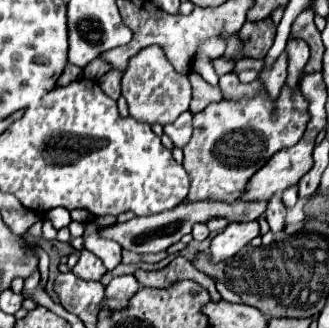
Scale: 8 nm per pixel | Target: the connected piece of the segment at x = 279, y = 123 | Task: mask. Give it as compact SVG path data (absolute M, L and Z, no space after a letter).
M282 87L282 93L276 103L268 99L268 95L256 95L252 99L240 101L218 101L210 103L206 109L194 115L194 135L190 143L184 147L184 169L190 175L190 193L192 201L236 201L244 193L246 181L280 149L296 145L306 131L308 123L308 101L300 91L292 91L290 87Z

